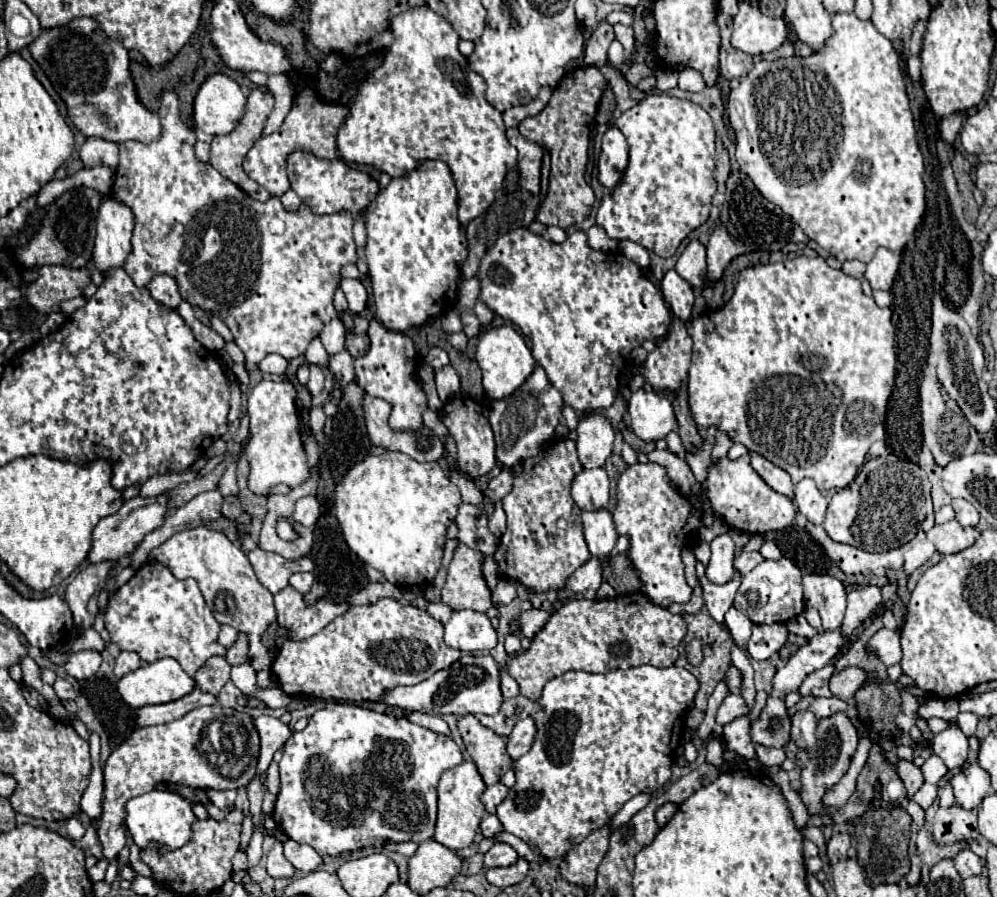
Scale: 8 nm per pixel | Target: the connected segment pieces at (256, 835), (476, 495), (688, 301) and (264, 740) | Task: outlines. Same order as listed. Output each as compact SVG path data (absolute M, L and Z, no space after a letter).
M255 828L253 832L253 838L249 842L249 848L247 848L247 868L245 872L249 872L253 866L259 864L261 860L261 844L263 844L263 828Z
M451 470L451 482L461 490L461 496L463 496L463 502L467 504L481 504L483 502L483 492L477 490L477 486L469 480L465 480L457 470Z
M669 270L661 280L661 292L673 316L687 322L691 318L691 308L693 308L691 286L675 270Z
M273 716L255 718L255 728L261 736L261 754L259 754L257 774L265 774L277 748L283 746L287 742L287 738L291 736L291 728Z

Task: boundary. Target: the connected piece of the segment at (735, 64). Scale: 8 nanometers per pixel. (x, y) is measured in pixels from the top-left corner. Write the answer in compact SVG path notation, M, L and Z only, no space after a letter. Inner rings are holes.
M720 15L717 21L721 36L719 52L719 62L721 63L720 74L725 80L737 80L737 78L747 76L747 72L753 68L753 56L733 48L730 42L732 34L731 22L729 24L719 24L722 21L724 22L724 19Z

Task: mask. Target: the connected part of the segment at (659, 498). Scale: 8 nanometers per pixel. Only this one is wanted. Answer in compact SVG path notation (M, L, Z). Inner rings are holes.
M655 462L629 466L617 484L617 508L613 520L617 532L631 538L627 554L641 572L643 594L665 608L671 602L687 602L691 598L691 588L683 576L681 548L693 546L699 540L699 512L683 494L679 494L667 476L667 470Z

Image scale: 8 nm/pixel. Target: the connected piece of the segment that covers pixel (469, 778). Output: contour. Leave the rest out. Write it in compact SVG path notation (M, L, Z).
M461 762L455 768L449 768L443 772L439 786L437 786L437 794L439 794L439 816L437 816L437 828L435 828L435 840L451 850L459 850L459 848L467 848L473 838L475 832L479 828L479 822L485 814L485 806L479 800L479 796L485 790L485 782L475 766L475 762Z

